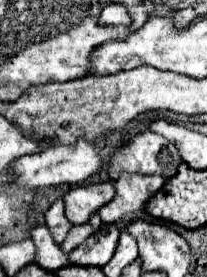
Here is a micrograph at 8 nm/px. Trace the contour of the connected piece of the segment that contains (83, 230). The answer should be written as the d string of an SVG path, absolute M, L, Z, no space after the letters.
M94 214L86 224L72 226L72 230L68 232L66 240L62 242L62 250L64 250L66 254L70 254L70 252L72 252L76 246L80 246L88 236L92 236L100 226L102 226L102 220L100 220L98 214Z

